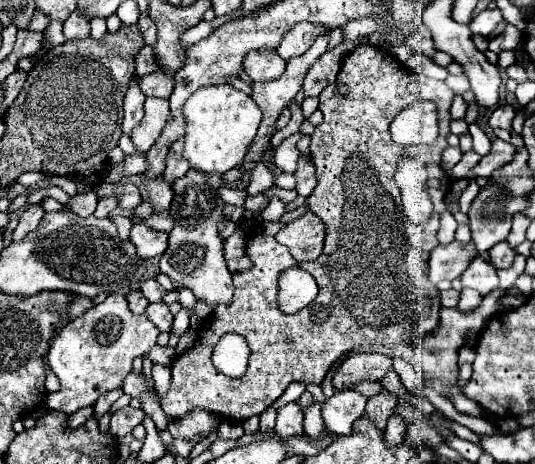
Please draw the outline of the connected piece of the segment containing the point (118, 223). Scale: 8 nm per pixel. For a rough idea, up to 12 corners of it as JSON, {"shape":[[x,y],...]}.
{"shape":[[125,215],[111,217],[123,241],[129,239],[131,219]]}

